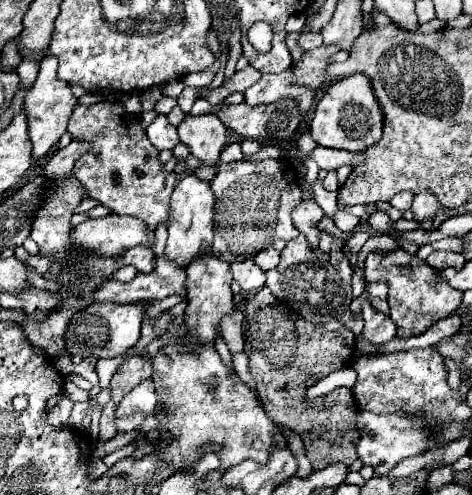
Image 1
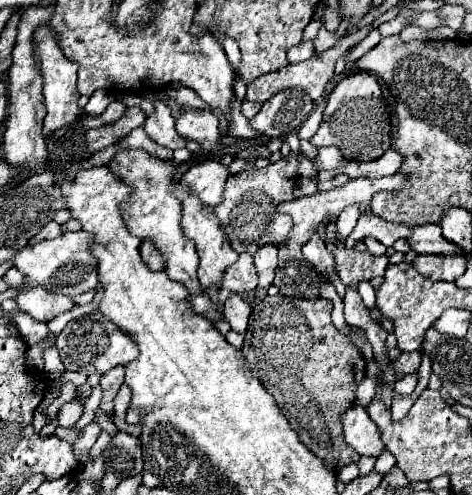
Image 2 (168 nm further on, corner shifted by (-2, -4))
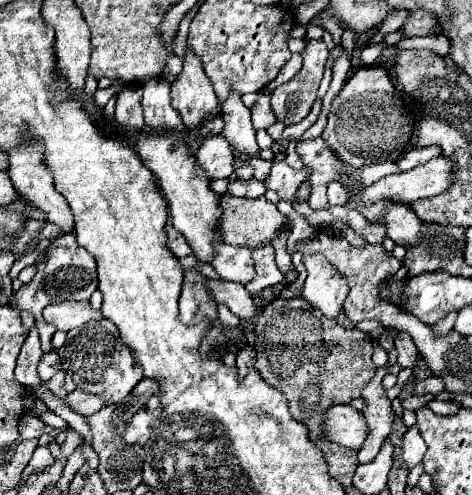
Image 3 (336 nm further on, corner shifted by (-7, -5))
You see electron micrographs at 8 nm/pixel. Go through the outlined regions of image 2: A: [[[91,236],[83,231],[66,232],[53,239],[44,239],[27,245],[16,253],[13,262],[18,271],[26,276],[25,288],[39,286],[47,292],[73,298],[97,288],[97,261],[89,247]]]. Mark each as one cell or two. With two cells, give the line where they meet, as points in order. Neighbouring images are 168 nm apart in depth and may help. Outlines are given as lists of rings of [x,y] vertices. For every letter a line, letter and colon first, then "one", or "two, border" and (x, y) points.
A: one

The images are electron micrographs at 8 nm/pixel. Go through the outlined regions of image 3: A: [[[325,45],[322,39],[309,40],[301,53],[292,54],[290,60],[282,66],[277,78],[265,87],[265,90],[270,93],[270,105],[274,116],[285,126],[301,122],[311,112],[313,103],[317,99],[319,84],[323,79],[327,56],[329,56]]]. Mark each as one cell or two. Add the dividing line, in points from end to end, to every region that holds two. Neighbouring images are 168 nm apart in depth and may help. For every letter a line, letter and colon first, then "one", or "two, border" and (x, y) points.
A: two, border (301, 53), (302, 63), (298, 71), (291, 79), (284, 81), (269, 92)

